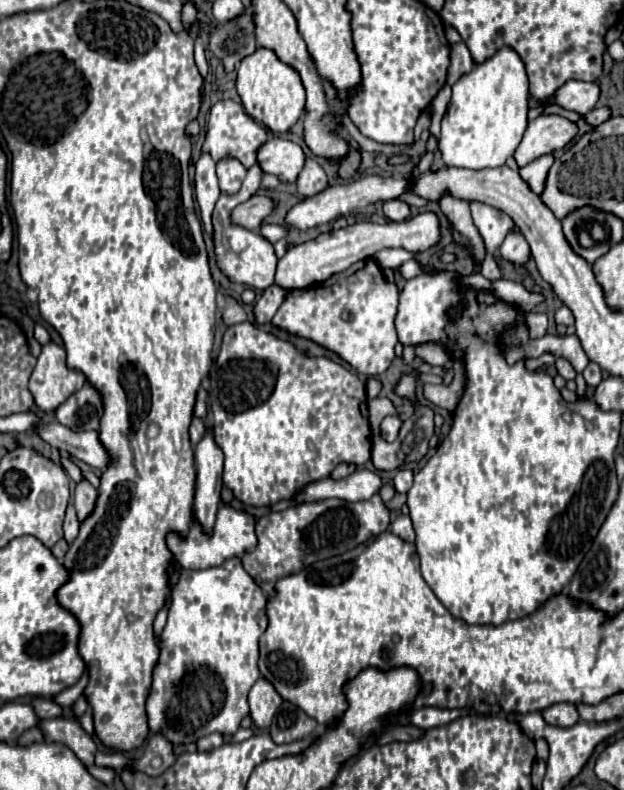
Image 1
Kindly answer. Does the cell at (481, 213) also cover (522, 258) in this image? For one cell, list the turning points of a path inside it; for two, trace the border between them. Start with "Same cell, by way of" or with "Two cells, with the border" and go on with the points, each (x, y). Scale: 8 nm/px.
Two cells, with the border (499, 255), (500, 246), (504, 243), (506, 236), (512, 231), (512, 228), (515, 227)

